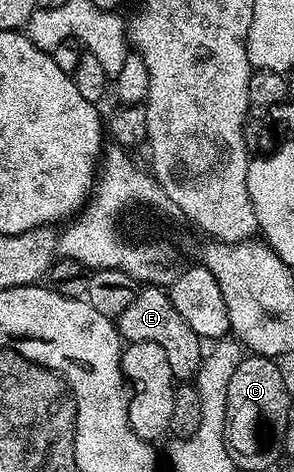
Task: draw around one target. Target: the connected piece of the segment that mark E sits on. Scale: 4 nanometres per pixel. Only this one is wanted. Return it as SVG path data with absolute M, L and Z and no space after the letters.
M141 287L134 302L130 302L126 310L122 310L118 318L118 331L125 341L133 344L155 342L157 346L162 346L162 350L166 350L172 375L180 382L191 381L204 359L206 348L202 343L202 337L194 334L190 326L186 326L186 318L182 318L178 310L174 310L174 302L170 302L163 287Z

